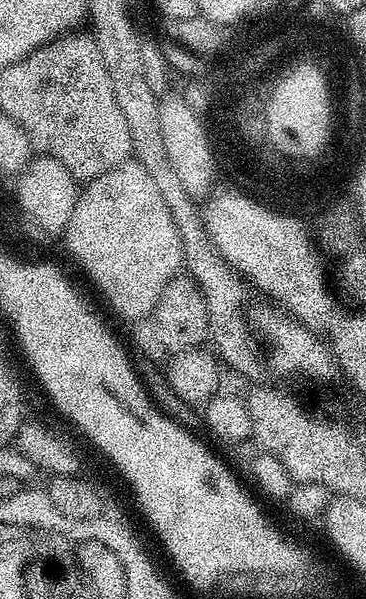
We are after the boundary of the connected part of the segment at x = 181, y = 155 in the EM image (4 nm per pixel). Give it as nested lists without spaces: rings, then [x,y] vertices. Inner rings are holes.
[[[163,95],[158,105],[160,131],[168,153],[168,162],[172,162],[172,170],[176,170],[176,178],[180,178],[180,186],[184,186],[184,190],[188,190],[190,196],[209,197],[212,192],[210,183],[214,180],[214,162],[216,164],[216,148],[212,143],[211,133],[205,123],[202,125],[202,120],[198,117],[201,115],[192,106],[188,106],[185,95],[170,95]]]

